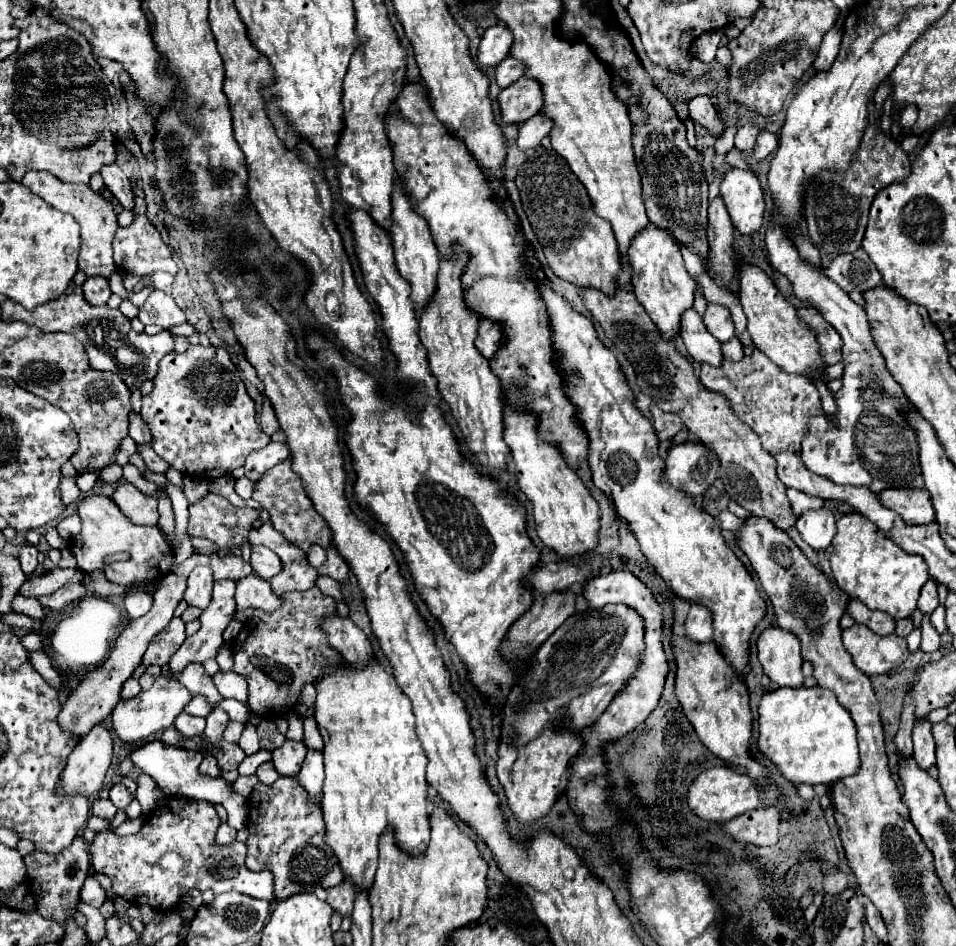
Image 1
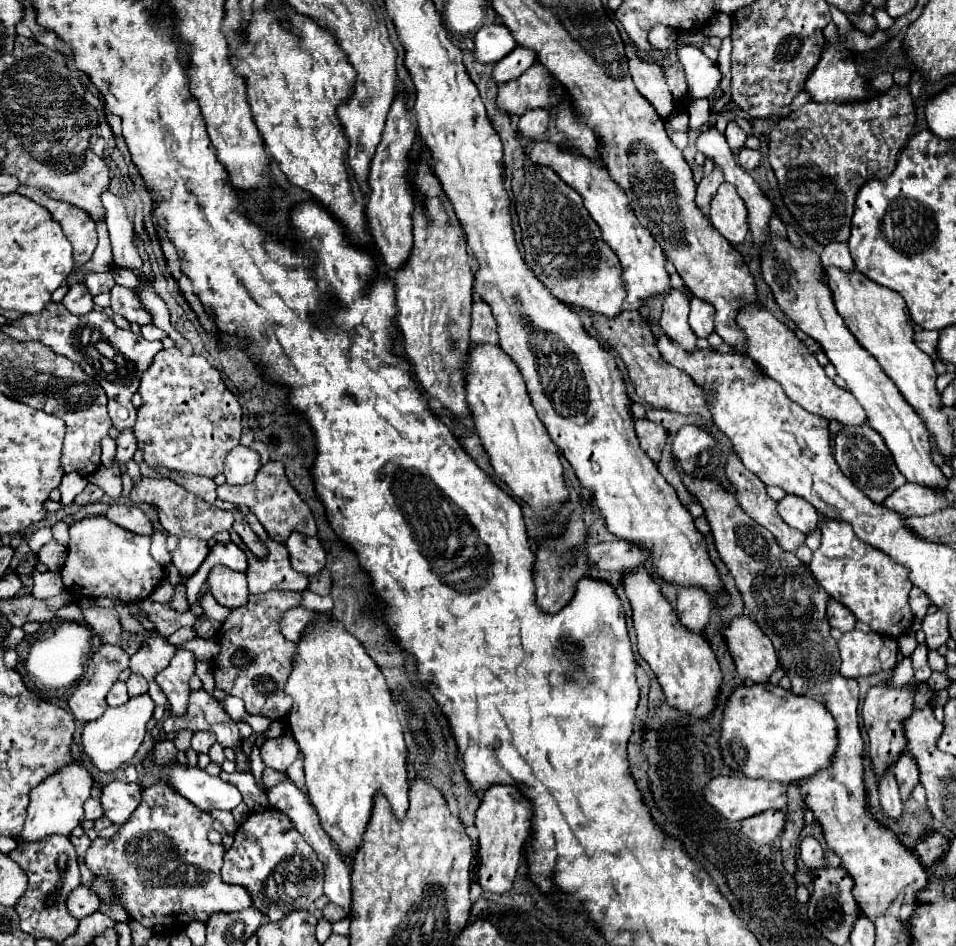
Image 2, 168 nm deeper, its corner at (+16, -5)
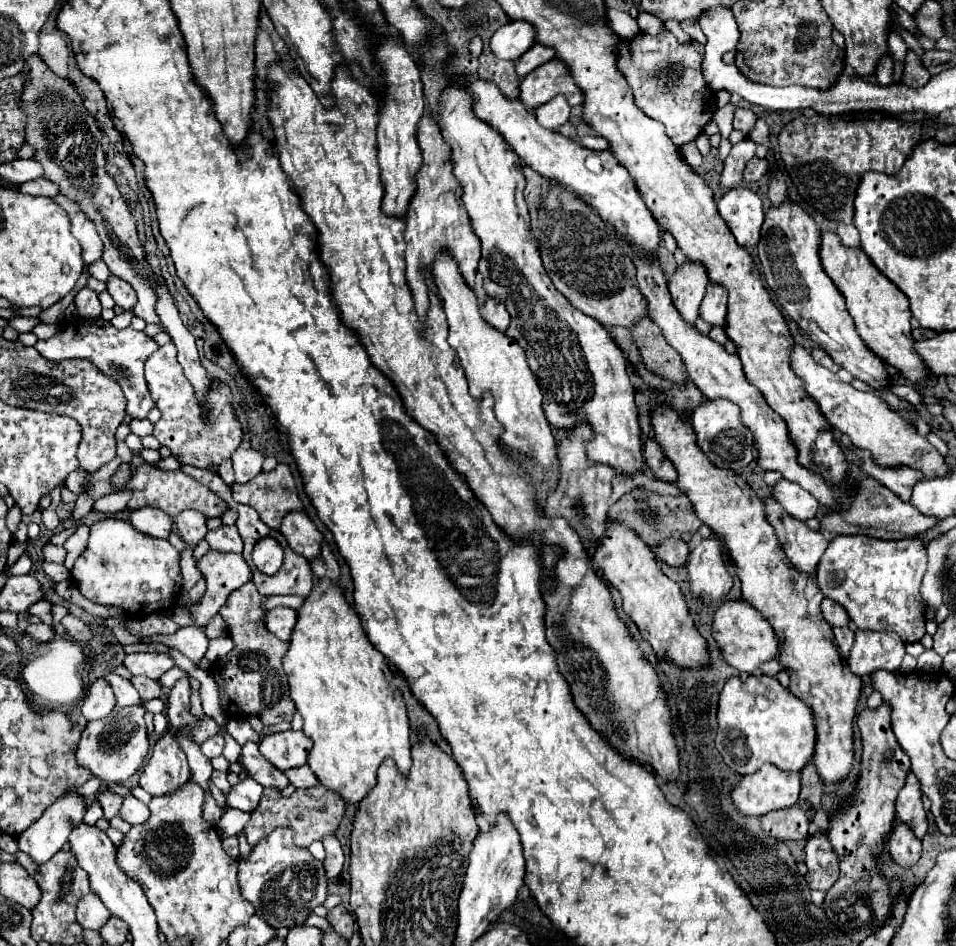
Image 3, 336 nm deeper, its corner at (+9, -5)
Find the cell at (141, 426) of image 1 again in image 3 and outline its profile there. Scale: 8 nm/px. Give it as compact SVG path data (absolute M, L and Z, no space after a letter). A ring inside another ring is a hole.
M73 318L73 320L61 322L61 328L55 336L51 336L47 340L37 340L35 348L39 350L39 354L43 354L51 362L61 362L61 360L69 360L69 358L89 360L101 374L109 376L111 380L115 380L121 386L121 390L127 398L125 412L129 414L129 418L143 420L143 418L147 418L149 410L155 406L155 402L149 396L149 388L147 388L145 376L143 376L143 364L159 348L159 344L145 332L137 332L133 328L117 330L111 322L107 322L103 318L91 318L91 320Z

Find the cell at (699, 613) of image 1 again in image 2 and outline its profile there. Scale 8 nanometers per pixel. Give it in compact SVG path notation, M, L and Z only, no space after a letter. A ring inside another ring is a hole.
M696 586L678 588L676 610L684 626L688 626L692 632L702 632L708 624L708 614L712 610L710 594L704 592L704 588Z

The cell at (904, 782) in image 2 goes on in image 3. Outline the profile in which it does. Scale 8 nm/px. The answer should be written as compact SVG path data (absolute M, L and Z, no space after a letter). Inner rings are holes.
M909 772L905 786L901 788L901 792L897 796L897 816L899 816L899 820L907 820L907 824L911 826L911 830L915 832L917 838L923 838L929 828L929 820L923 810L921 794L923 794L921 782L915 778L913 772Z

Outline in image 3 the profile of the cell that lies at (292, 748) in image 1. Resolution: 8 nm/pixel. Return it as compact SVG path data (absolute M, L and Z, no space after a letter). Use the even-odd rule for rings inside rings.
M287 730L273 736L267 736L259 742L259 752L281 772L287 768L303 766L311 750L311 740L303 732Z

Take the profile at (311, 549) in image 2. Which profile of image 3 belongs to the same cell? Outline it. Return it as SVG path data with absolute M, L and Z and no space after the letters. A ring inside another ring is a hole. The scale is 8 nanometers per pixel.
M305 512L287 514L281 524L281 534L285 536L287 544L301 556L305 556L309 562L319 558L323 536L317 530L317 526L309 520Z

